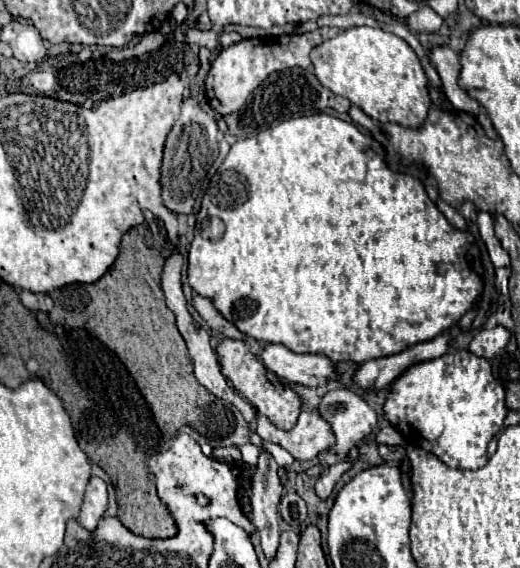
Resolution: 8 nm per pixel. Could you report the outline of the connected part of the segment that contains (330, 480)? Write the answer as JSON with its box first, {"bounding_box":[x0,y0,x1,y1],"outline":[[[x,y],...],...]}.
{"bounding_box":[315,461,349,499],"outline":[[[347,461],[329,467],[327,473],[323,473],[323,475],[317,479],[317,483],[315,483],[315,493],[317,493],[317,497],[327,499],[327,497],[333,493],[333,487],[335,487],[337,479],[339,479],[347,469],[349,469],[349,463],[347,463]]]}

